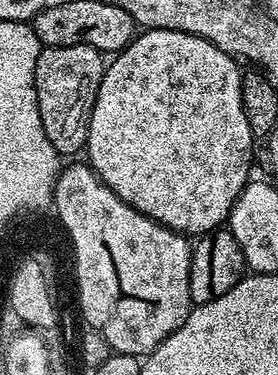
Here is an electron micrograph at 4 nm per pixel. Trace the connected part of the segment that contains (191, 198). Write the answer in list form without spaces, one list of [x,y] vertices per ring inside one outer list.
[[[174,29],[141,30],[136,38],[113,59],[116,60],[113,63],[111,60],[104,68],[102,85],[94,101],[94,109],[90,113],[90,129],[86,148],[88,166],[111,191],[118,193],[118,197],[122,197],[122,201],[138,209],[138,213],[158,221],[163,227],[169,227],[171,231],[176,231],[179,235],[199,237],[207,235],[209,231],[223,228],[227,224],[234,201],[238,201],[242,189],[250,182],[251,175],[248,174],[252,171],[254,136],[250,129],[250,121],[246,121],[246,113],[242,109],[242,85],[240,84],[242,71],[237,60],[231,59],[226,53],[222,53],[222,49],[218,49],[213,43],[202,37]]]

